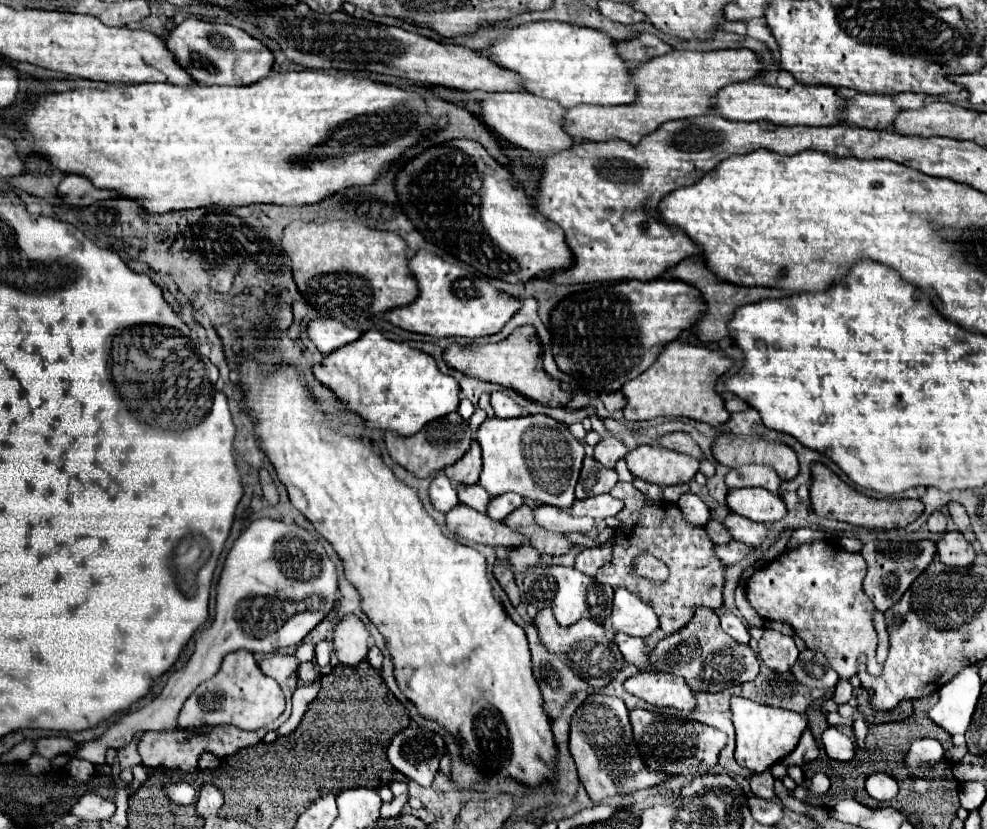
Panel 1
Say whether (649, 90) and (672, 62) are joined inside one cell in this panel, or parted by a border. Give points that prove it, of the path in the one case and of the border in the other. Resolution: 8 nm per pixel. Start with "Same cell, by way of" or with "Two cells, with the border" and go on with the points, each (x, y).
Same cell, by way of (647, 85), (652, 69)

